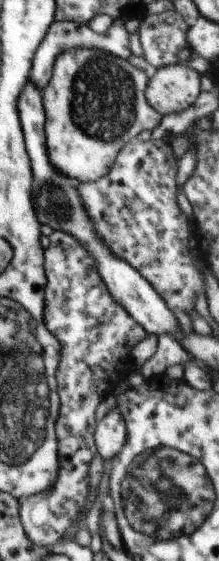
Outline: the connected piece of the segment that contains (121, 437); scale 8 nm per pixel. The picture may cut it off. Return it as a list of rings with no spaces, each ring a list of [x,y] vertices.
[[[113,408],[103,417],[96,428],[96,440],[104,461],[120,454],[128,442],[128,428],[119,408]]]

